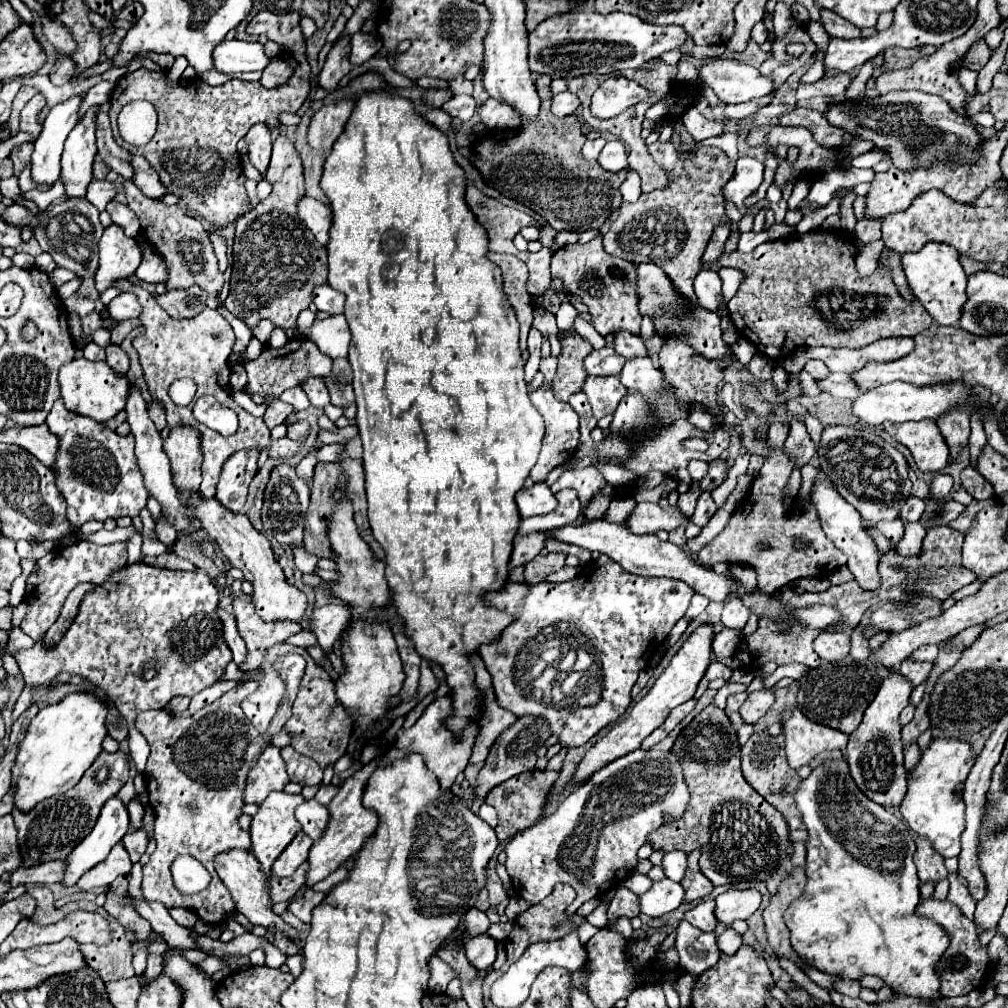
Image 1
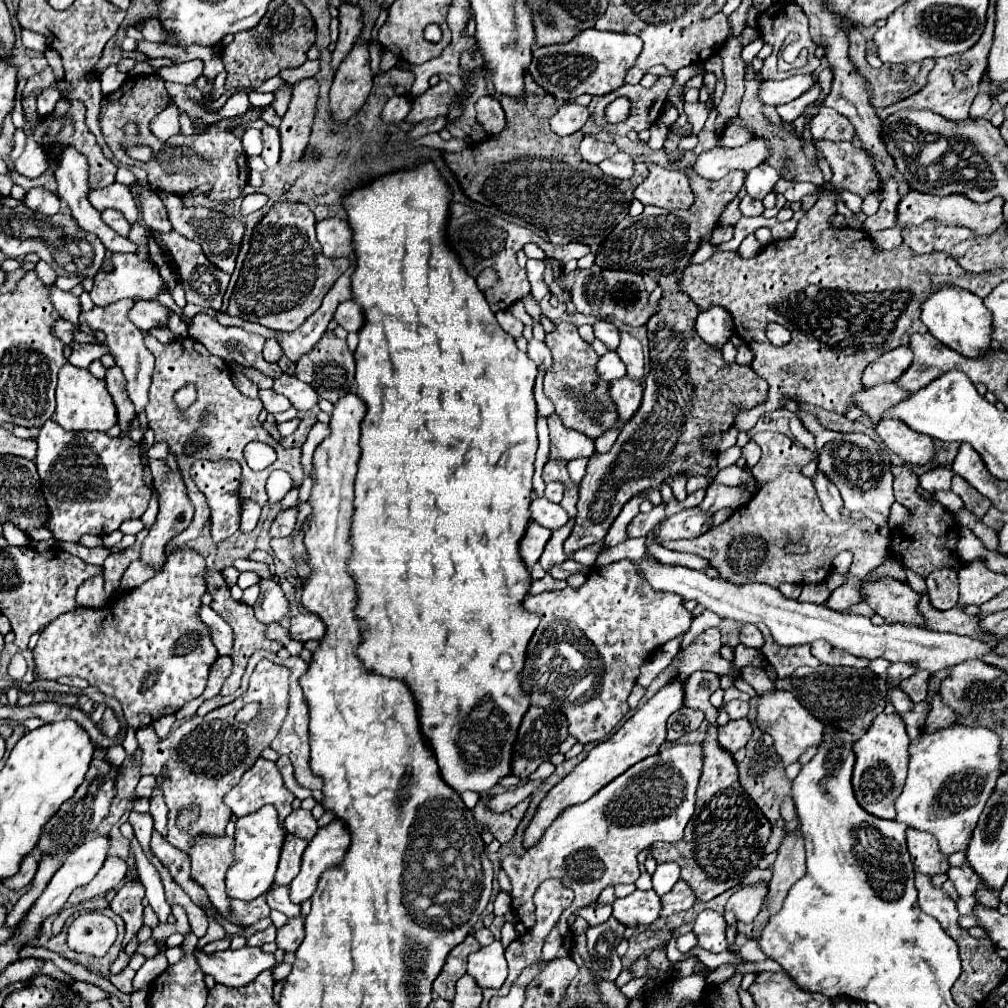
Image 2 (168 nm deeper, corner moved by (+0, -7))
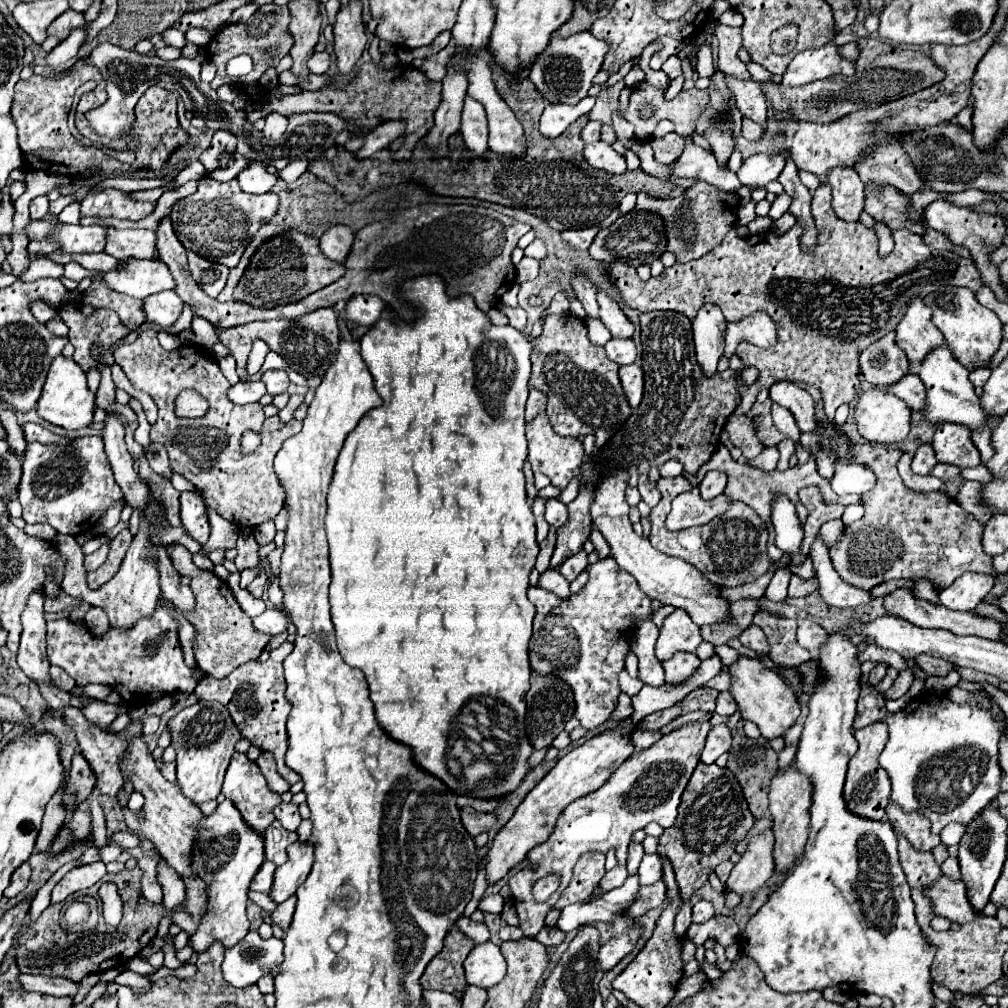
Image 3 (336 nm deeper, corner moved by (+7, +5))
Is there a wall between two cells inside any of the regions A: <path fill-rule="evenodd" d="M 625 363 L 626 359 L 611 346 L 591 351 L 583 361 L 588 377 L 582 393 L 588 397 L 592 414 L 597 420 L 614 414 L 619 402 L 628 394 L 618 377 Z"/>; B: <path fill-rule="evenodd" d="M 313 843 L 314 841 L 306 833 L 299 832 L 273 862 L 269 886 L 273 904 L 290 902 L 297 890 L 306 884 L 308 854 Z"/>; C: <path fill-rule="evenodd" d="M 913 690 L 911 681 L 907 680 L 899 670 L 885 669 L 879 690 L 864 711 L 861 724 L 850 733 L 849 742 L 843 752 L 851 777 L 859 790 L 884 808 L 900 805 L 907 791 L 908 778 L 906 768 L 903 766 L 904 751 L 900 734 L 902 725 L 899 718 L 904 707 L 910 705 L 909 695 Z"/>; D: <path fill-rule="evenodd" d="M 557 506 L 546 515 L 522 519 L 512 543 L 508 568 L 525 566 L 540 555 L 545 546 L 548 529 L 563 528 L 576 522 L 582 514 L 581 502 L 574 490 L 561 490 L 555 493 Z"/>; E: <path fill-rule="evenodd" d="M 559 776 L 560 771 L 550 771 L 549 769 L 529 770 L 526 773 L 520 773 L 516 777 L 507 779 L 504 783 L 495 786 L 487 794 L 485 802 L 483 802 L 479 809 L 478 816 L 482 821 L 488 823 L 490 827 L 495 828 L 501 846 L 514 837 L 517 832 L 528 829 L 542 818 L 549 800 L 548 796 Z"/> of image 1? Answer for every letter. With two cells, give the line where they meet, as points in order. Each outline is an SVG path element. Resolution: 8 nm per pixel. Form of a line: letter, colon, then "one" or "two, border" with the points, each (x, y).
A: two, border (588, 375), (603, 376), (617, 376)
B: two, border (307, 860), (289, 876), (280, 877), (272, 875)
C: one
D: two, border (545, 532), (537, 530), (523, 535), (516, 534)
E: two, border (483, 802), (487, 802), (495, 810), (497, 817), (495, 828)

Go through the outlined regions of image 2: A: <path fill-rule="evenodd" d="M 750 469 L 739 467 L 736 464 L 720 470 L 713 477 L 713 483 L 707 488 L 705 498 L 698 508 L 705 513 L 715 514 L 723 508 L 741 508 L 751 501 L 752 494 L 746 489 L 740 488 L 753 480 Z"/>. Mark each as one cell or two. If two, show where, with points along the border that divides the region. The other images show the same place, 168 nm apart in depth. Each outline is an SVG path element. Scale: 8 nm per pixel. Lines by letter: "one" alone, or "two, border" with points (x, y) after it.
A: two, border (713, 482), (726, 484), (739, 487)

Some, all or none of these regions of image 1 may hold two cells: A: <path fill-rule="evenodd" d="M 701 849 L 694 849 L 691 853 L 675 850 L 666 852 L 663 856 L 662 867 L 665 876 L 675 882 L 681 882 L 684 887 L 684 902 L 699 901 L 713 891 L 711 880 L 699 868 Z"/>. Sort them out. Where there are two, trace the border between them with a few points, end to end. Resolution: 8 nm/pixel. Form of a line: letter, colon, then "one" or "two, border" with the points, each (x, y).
A: two, border (688, 854), (687, 866), (681, 881)

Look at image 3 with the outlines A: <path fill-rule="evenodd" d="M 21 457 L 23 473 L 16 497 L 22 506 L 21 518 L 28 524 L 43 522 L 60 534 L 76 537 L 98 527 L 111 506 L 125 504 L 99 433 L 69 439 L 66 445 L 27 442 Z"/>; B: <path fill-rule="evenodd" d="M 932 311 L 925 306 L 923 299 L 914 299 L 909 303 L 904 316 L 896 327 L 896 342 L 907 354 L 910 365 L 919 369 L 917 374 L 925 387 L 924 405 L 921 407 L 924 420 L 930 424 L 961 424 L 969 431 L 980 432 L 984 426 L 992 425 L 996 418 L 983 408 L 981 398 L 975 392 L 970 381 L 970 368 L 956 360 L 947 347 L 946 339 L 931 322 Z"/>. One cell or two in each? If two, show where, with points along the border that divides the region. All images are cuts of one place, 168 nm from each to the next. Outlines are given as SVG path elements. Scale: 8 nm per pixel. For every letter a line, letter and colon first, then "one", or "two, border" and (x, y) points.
A: one
B: two, border (945, 346), (942, 345), (932, 349), (917, 366)

